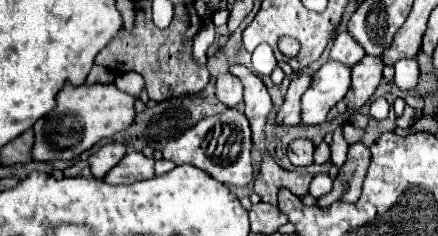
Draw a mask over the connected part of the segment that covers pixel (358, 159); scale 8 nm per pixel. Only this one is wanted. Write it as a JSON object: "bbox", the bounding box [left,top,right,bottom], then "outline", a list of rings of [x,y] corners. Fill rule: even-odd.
{"bbox":[339,142,371,202],"outline":[[[357,142],[349,148],[347,154],[347,162],[345,166],[339,170],[341,178],[345,178],[349,182],[349,190],[345,192],[343,200],[345,202],[357,202],[361,196],[361,186],[363,186],[363,178],[366,176],[367,169],[371,162],[371,152],[365,144]]]}

